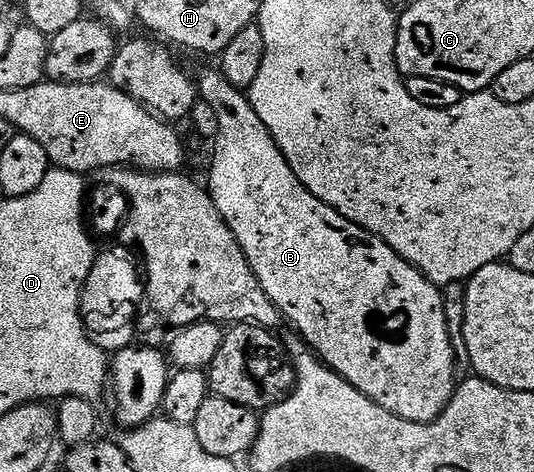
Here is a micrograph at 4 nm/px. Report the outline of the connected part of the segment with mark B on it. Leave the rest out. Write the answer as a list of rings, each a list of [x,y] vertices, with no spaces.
[[[221,70],[202,71],[196,75],[196,86],[201,102],[212,105],[216,112],[216,122],[220,125],[218,136],[212,140],[214,147],[214,160],[210,163],[210,183],[208,190],[220,217],[232,229],[252,273],[260,281],[264,293],[277,305],[279,312],[295,327],[297,334],[304,340],[307,348],[313,351],[327,367],[330,367],[341,379],[347,379],[364,397],[371,399],[376,405],[388,409],[396,417],[407,419],[413,423],[433,423],[442,410],[450,404],[456,390],[456,378],[454,379],[454,343],[450,340],[450,323],[446,320],[446,303],[442,300],[443,292],[438,284],[428,281],[411,263],[405,263],[401,257],[380,237],[376,237],[370,231],[366,231],[360,225],[348,221],[336,209],[324,205],[308,189],[304,189],[302,182],[292,173],[284,153],[276,145],[272,133],[256,117],[256,109],[252,109],[249,98],[239,88],[234,87],[222,75]]]

